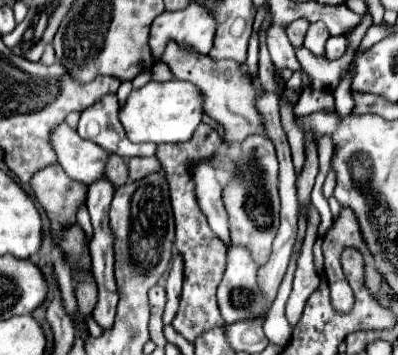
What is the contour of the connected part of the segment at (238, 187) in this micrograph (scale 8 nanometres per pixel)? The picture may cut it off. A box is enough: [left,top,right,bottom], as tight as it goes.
[222,136,280,266]

